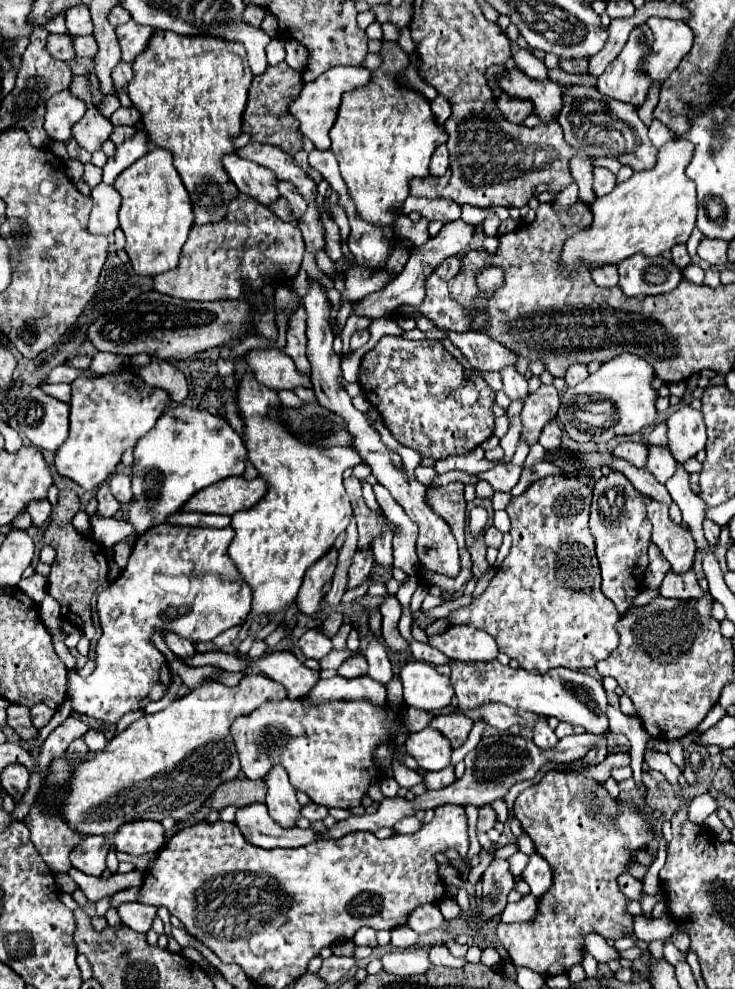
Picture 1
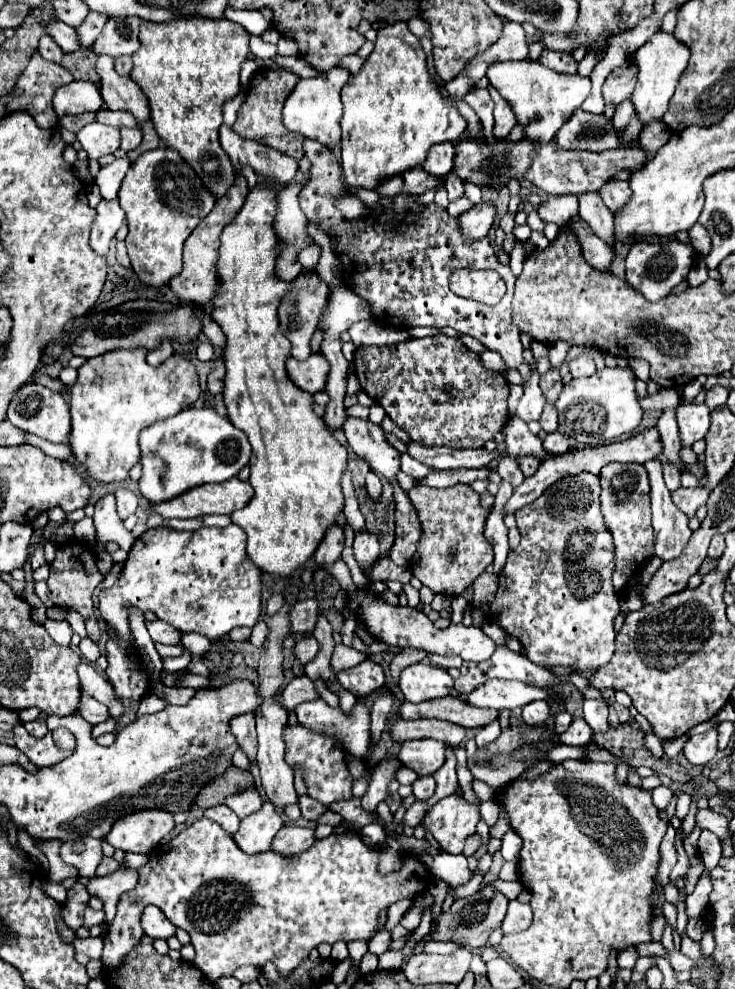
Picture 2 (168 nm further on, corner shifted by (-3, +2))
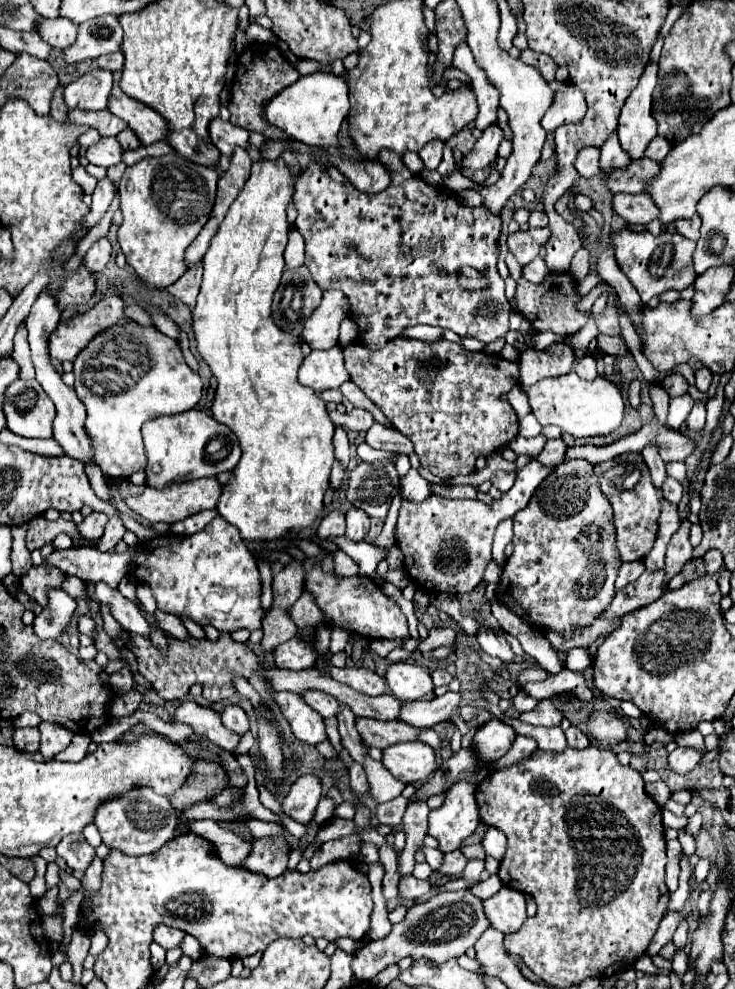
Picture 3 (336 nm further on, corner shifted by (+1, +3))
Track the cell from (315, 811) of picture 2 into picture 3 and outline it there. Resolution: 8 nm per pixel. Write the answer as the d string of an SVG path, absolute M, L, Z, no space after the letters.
M313 775L299 777L289 795L281 801L281 811L299 823L311 823L315 815L315 807L321 799L321 785Z

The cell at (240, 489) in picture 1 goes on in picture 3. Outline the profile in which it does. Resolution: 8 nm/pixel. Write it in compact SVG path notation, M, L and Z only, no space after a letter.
M197 479L195 483L175 483L175 487L163 487L163 491L155 491L153 487L147 487L141 495L127 495L125 503L131 511L141 515L149 523L159 523L159 521L177 523L199 511L215 509L221 491L223 485L217 479Z

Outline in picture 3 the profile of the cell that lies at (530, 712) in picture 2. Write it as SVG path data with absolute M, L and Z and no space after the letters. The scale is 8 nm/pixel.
M519 689L519 693L517 693L515 699L513 699L513 705L515 705L521 713L525 713L525 711L531 711L531 709L537 705L537 699L531 697L531 695L527 695L523 689Z

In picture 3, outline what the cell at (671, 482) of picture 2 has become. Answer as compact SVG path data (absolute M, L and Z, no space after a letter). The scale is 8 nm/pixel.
M667 477L667 481L663 483L663 495L665 495L665 499L667 499L669 503L679 505L679 501L683 499L683 485L681 485L677 479Z

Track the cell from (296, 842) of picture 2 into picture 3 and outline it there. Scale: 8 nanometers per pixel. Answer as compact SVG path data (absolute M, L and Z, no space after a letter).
M263 837L253 839L251 855L241 863L247 871L277 877L285 873L289 857L289 845L283 837Z

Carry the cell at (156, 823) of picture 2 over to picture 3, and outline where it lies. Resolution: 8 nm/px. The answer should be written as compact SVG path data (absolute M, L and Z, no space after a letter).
M135 787L135 791L127 791L127 795L107 799L107 803L97 807L93 823L97 825L103 843L111 849L123 851L125 855L149 855L157 851L175 837L175 829L179 825L177 811L171 807L169 799L155 795L149 787Z

